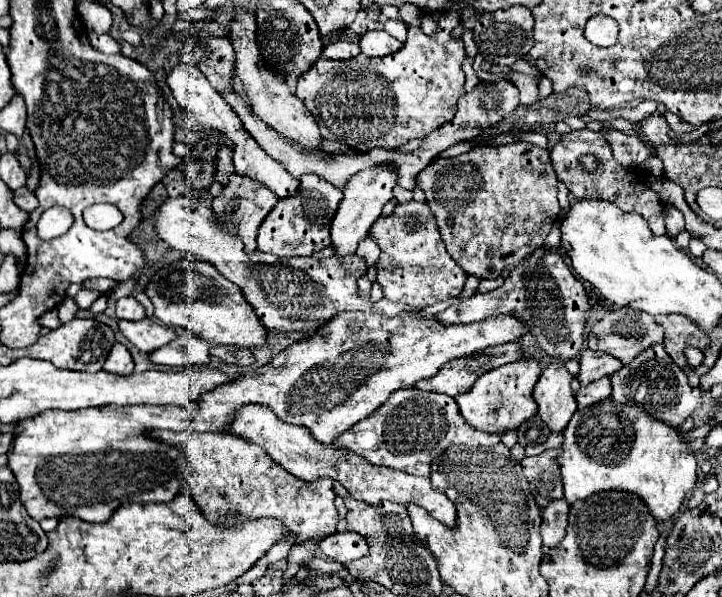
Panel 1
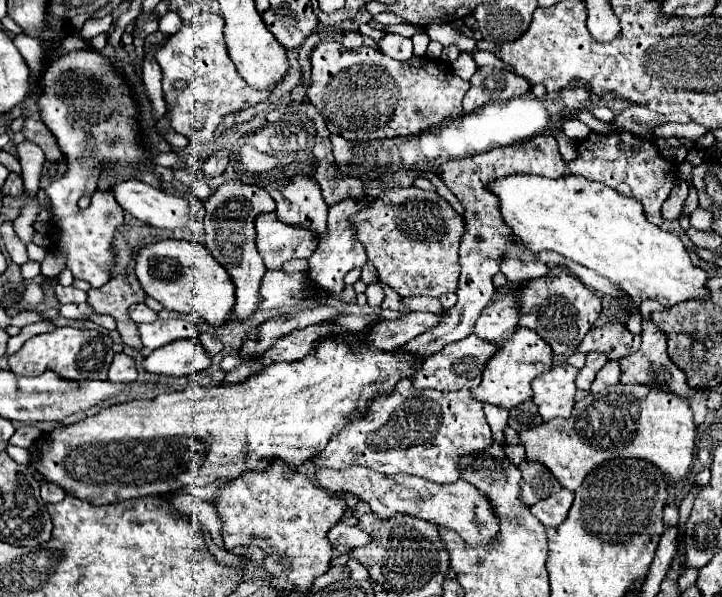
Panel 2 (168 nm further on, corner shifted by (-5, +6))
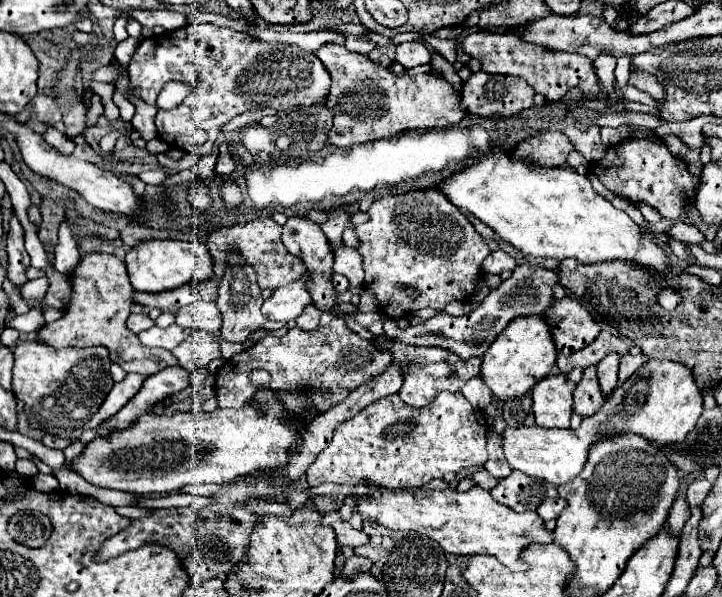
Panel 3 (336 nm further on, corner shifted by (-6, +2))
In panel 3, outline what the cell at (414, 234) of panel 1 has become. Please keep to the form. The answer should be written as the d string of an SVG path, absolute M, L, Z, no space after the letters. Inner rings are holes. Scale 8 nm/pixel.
M422 189L382 197L370 205L368 217L366 223L354 227L360 239L356 251L364 259L364 287L374 291L386 315L398 319L422 307L444 309L454 299L468 299L490 249L446 195ZM404 289L418 289L418 295L408 295Z

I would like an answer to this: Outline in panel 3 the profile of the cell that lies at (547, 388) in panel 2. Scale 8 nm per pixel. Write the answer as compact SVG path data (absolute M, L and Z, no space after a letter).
M548 375L532 387L532 409L540 427L568 427L576 383L568 375Z

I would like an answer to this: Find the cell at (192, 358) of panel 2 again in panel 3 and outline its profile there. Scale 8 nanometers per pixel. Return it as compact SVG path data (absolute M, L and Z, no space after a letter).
M168 365L156 375L148 375L142 389L138 391L132 401L128 401L126 407L122 407L108 423L108 427L100 429L100 435L108 435L114 429L124 429L130 427L140 415L150 413L152 407L160 401L164 401L168 395L182 391L184 387L190 385L192 371L188 371L184 365Z

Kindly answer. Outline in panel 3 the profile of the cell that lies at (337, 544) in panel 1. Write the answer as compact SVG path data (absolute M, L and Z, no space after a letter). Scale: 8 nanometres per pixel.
M330 511L324 515L322 519L324 525L330 525L336 531L336 541L340 547L348 545L348 547L360 547L368 543L368 535L362 531L356 531L348 521L340 519L340 515L336 511Z

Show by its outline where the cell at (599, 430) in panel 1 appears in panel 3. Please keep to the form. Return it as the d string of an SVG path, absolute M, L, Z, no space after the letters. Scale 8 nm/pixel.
M648 359L640 369L648 369L648 377L634 375L616 387L602 403L600 411L582 419L578 429L546 429L546 427L506 427L504 429L504 453L512 469L518 469L530 477L546 479L554 487L570 483L588 461L590 449L596 443L608 441L616 435L640 435L660 449L668 449L682 443L696 427L702 413L702 393L696 387L692 373L674 361Z

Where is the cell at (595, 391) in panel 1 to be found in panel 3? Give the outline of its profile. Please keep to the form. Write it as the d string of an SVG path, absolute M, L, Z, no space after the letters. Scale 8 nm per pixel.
M612 353L598 363L598 383L600 383L602 395L610 395L610 391L618 383L618 361L620 361L620 357L616 353Z

